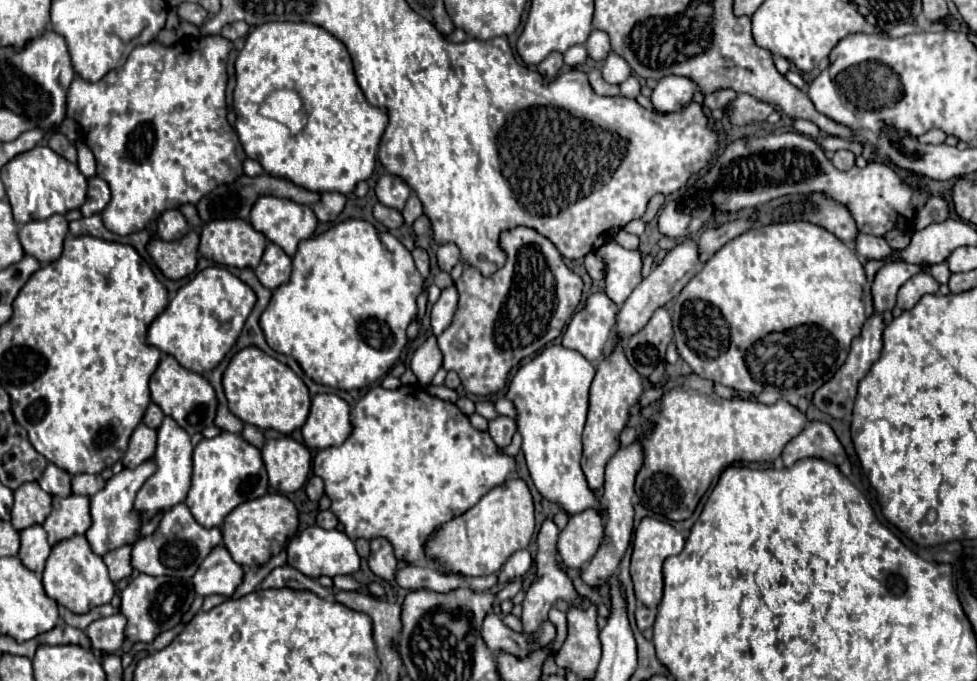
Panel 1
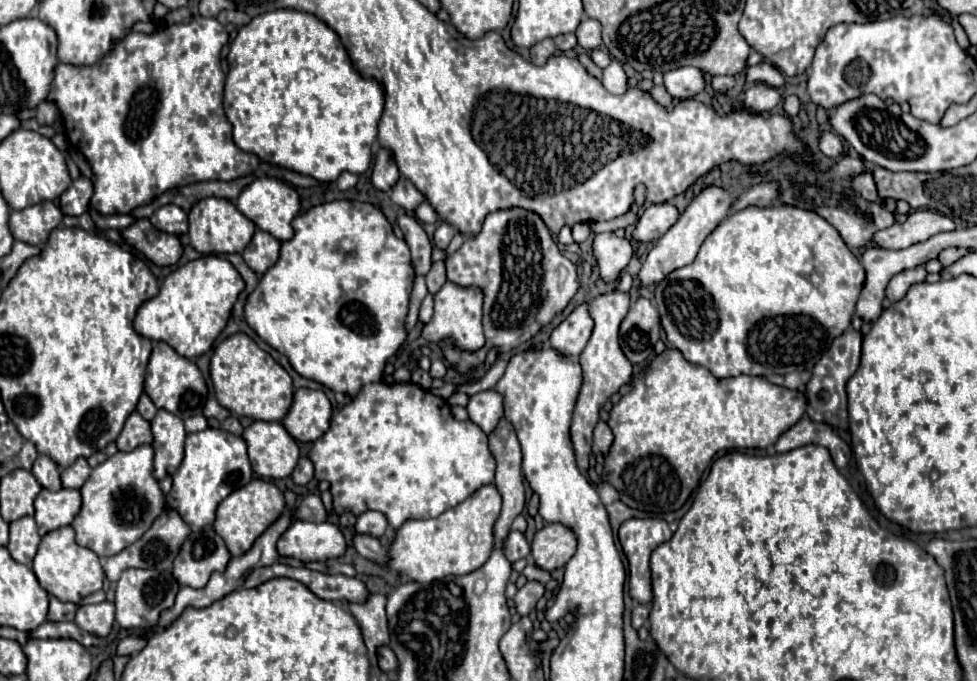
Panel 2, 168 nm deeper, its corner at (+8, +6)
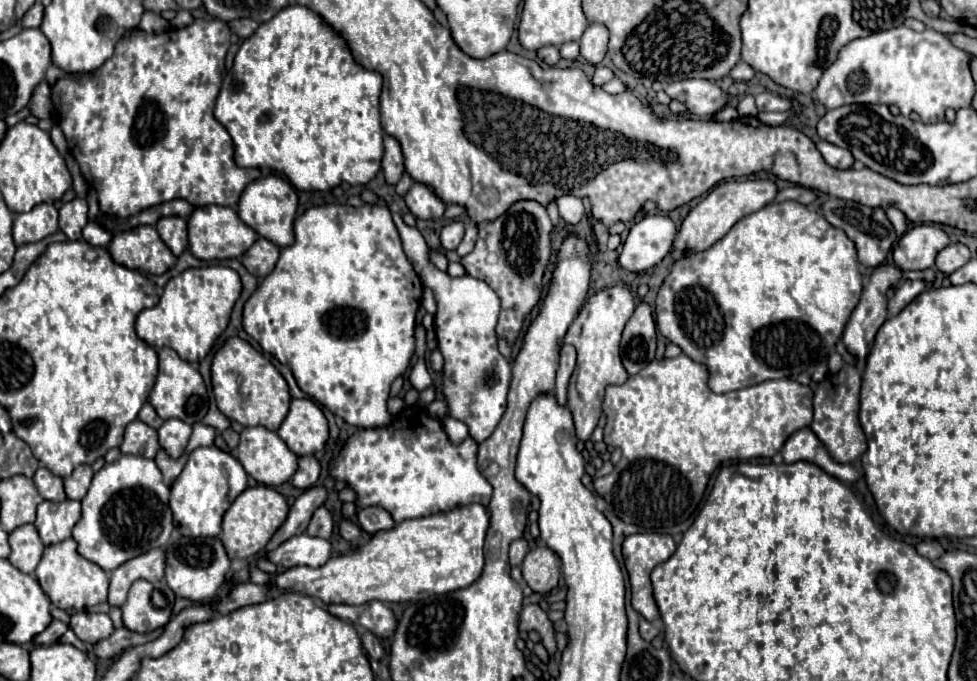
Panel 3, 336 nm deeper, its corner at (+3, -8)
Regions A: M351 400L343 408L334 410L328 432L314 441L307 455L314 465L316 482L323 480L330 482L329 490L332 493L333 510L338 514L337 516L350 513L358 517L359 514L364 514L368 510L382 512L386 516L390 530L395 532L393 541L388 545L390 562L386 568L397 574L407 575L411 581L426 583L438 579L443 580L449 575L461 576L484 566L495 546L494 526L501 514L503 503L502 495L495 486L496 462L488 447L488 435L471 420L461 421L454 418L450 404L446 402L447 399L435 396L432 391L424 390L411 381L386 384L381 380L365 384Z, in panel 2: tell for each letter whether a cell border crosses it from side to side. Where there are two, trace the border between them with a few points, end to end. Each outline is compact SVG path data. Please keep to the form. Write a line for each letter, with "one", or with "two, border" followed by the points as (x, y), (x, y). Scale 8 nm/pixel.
A: two, border (494, 483), (479, 486), (459, 503), (435, 517), (408, 519), (397, 532)

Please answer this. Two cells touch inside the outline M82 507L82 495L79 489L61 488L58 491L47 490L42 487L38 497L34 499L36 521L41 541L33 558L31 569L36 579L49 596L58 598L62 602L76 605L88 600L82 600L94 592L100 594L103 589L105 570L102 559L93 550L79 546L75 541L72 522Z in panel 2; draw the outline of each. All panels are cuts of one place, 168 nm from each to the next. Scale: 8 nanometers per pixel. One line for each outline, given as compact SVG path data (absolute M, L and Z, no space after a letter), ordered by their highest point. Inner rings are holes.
M42 487L38 497L34 499L38 532L41 537L45 534L71 526L82 507L82 495L79 489L61 488L58 491L47 490Z
M72 525L52 530L41 537L31 569L40 586L48 592L49 596L58 598L62 602L79 605L88 600L82 600L82 598L94 592L100 594L103 589L105 570L103 570L102 559L90 548L76 544Z

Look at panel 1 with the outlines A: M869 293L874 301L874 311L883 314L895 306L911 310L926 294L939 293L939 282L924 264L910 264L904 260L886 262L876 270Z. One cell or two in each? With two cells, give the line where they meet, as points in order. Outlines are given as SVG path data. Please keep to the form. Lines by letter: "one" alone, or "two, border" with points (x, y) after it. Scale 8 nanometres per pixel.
A: two, border (927, 270), (915, 273), (897, 291), (895, 305)

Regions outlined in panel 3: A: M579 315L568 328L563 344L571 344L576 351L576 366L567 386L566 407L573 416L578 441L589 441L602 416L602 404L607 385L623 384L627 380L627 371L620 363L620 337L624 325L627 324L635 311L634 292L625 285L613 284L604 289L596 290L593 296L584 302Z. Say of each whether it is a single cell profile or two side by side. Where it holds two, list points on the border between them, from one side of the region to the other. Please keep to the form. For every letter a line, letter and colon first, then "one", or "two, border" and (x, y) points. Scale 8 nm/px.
A: one

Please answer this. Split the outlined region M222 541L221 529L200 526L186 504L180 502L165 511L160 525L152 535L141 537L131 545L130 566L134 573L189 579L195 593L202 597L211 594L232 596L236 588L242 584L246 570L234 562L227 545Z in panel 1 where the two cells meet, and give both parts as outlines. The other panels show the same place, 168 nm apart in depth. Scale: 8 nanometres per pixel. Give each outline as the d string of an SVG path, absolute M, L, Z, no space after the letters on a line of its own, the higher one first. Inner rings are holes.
M180 502L165 511L160 525L152 535L141 537L134 545L131 545L130 566L134 573L191 580L202 560L206 559L210 550L222 541L221 529L200 526L186 504Z
M221 542L202 560L197 572L192 575L191 582L195 593L202 597L211 594L232 596L242 584L245 571L244 567L234 562L227 545Z

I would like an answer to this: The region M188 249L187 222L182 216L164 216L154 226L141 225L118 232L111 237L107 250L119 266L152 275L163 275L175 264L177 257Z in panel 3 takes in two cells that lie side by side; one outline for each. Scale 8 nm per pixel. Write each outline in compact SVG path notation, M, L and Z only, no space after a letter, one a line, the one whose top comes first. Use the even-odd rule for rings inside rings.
M164 216L154 224L156 232L171 250L171 253L178 257L188 249L187 222L182 216Z
M150 225L137 226L112 235L107 250L119 266L144 274L163 275L177 260L159 237L156 228Z

